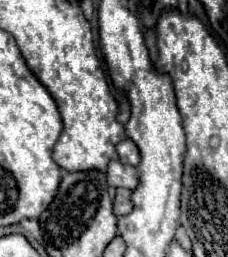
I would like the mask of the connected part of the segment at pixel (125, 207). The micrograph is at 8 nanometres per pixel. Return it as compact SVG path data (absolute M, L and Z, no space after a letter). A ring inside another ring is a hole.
M124 187L116 189L114 211L116 211L116 215L118 215L118 217L122 217L122 215L126 215L126 213L130 213L130 211L132 211L132 207L134 207L134 205L132 205L130 195L132 195L132 191L130 191L130 189L124 189Z

